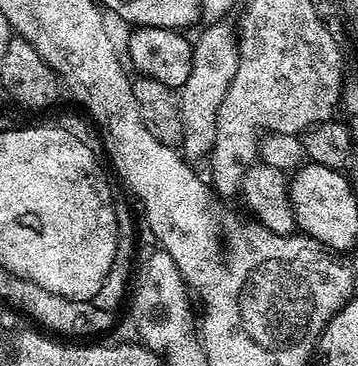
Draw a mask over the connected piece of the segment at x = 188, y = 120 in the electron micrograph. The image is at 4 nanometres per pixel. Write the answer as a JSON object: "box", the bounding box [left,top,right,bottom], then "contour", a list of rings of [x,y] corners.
{"box":[178,20,239,164],"contour":[[[227,20],[212,22],[206,27],[207,31],[198,39],[194,39],[193,45],[193,72],[189,72],[189,80],[178,91],[179,111],[181,112],[181,124],[183,125],[183,141],[181,154],[188,163],[195,164],[198,158],[206,159],[211,152],[211,145],[215,143],[217,132],[217,112],[221,108],[221,100],[225,100],[225,92],[229,92],[229,84],[237,72],[239,63],[239,39],[234,25]]]}

